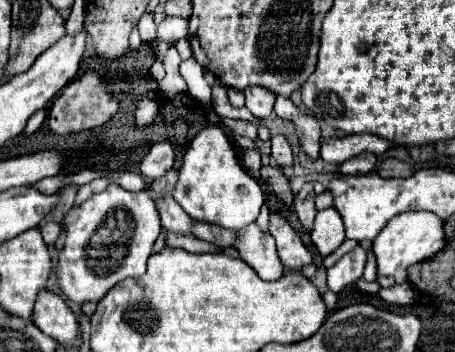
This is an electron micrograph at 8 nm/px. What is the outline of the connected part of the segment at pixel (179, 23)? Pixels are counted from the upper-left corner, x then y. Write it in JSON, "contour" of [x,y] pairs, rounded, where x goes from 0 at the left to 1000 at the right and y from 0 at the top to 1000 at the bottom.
{"contour":[[[365,45],[365,57],[343,85],[343,108],[369,125],[409,102],[413,102],[413,57],[391,45]]]}

